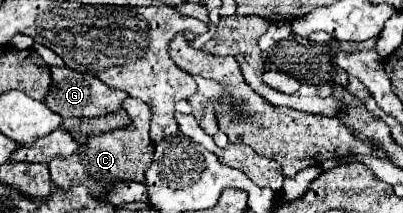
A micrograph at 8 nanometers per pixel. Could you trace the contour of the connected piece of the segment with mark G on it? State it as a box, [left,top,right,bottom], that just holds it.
[45,68,127,118]

